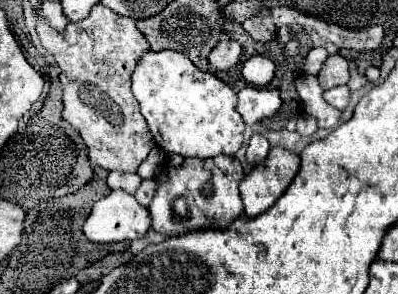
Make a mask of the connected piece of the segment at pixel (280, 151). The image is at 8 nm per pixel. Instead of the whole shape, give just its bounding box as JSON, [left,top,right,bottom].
[239,147,299,217]

